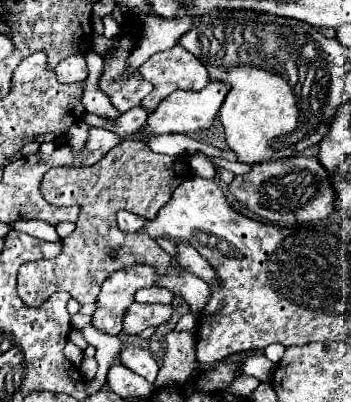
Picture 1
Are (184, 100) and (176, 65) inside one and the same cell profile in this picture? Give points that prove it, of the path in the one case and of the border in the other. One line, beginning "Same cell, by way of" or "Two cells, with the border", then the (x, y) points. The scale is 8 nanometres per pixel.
Two cells, with the border (153, 110), (157, 109), (161, 101), (171, 95), (173, 91), (200, 91), (205, 85), (209, 84), (210, 80)

